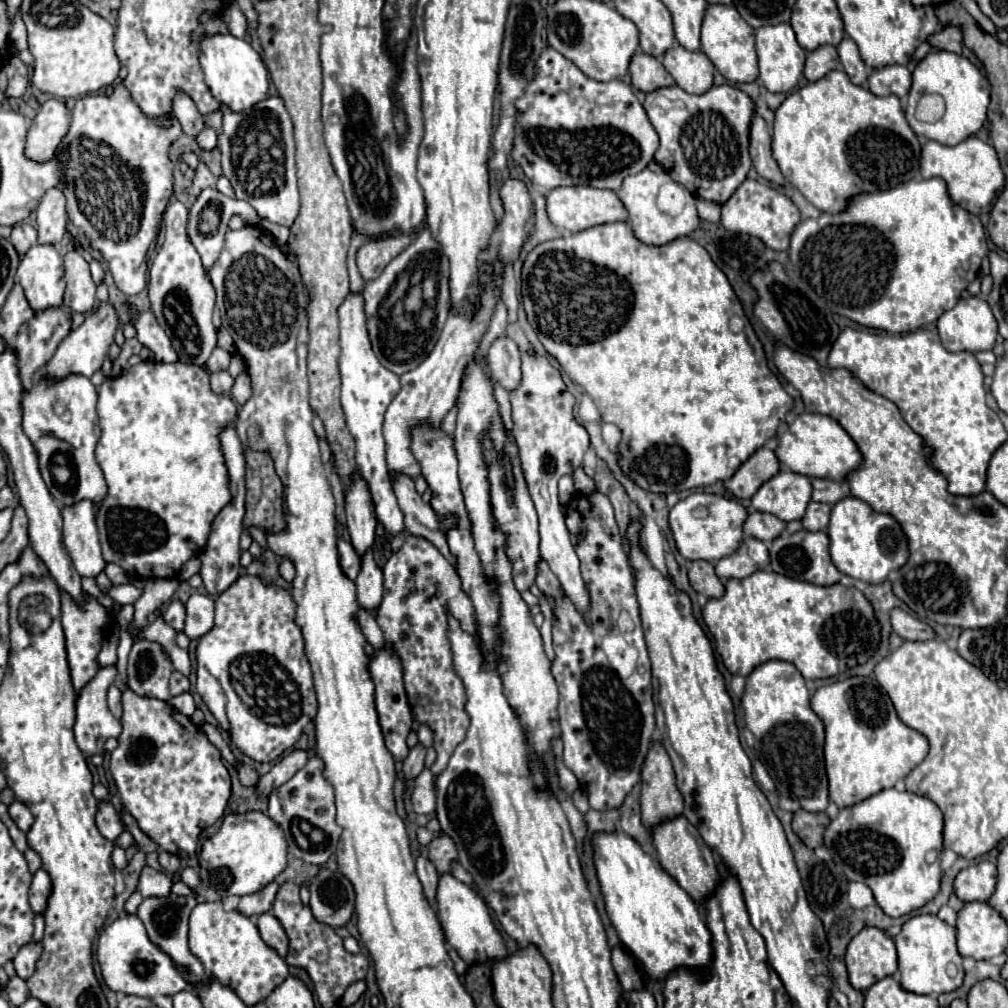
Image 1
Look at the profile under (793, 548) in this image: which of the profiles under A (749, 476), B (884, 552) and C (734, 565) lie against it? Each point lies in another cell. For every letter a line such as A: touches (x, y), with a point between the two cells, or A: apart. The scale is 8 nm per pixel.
A: apart
B: touches (830, 555)
C: touches (769, 555)

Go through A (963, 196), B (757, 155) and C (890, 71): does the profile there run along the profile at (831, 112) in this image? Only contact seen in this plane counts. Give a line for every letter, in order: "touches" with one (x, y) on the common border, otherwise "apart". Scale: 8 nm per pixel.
A: touches (919, 160)
B: touches (774, 157)
C: touches (884, 95)

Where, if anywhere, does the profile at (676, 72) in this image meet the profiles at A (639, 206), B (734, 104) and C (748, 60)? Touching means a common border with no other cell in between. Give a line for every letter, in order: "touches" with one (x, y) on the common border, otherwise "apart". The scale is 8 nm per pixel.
A: apart
B: touches (691, 92)
C: touches (708, 58)

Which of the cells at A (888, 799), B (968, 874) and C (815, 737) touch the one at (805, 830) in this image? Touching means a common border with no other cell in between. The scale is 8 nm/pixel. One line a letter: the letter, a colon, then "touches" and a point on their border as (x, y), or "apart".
A: touches (824, 830)
B: apart
C: touches (812, 811)

